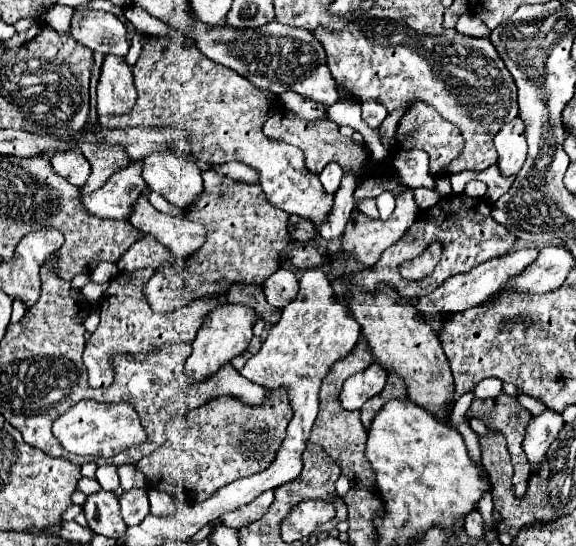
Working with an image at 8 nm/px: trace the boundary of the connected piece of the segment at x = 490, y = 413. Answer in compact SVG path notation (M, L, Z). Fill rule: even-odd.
M502 392L498 398L488 398L488 400L476 398L468 410L468 418L480 418L488 428L494 428L506 436L511 461L514 464L514 490L516 490L516 496L524 496L524 492L528 488L528 478L532 474L532 470L528 466L528 458L522 450L522 438L526 434L526 424L530 420L530 412L524 406L520 406L520 402L514 396L508 396Z

